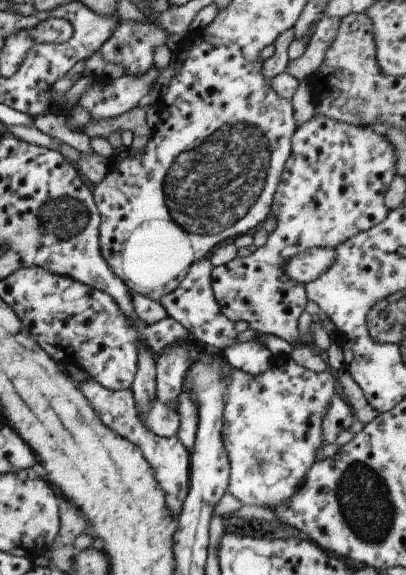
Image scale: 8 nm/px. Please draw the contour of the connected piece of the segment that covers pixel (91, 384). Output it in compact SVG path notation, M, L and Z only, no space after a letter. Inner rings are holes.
M88 379L78 385L78 389L84 393L84 397L88 399L88 403L92 405L92 409L96 411L96 415L100 417L100 421L116 431L120 437L128 440L130 443L140 448L143 458L152 468L153 477L156 483L160 485L164 497L166 497L166 507L178 515L181 510L182 502L186 497L189 486L189 452L178 438L174 436L160 437L153 434L139 420L137 405L133 401L133 395L130 390L112 391L98 385L94 380Z

